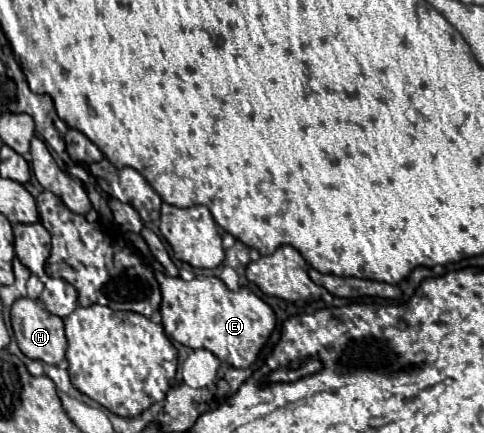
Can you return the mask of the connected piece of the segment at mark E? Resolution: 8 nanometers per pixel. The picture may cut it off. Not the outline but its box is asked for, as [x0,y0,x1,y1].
[157,273,277,369]

